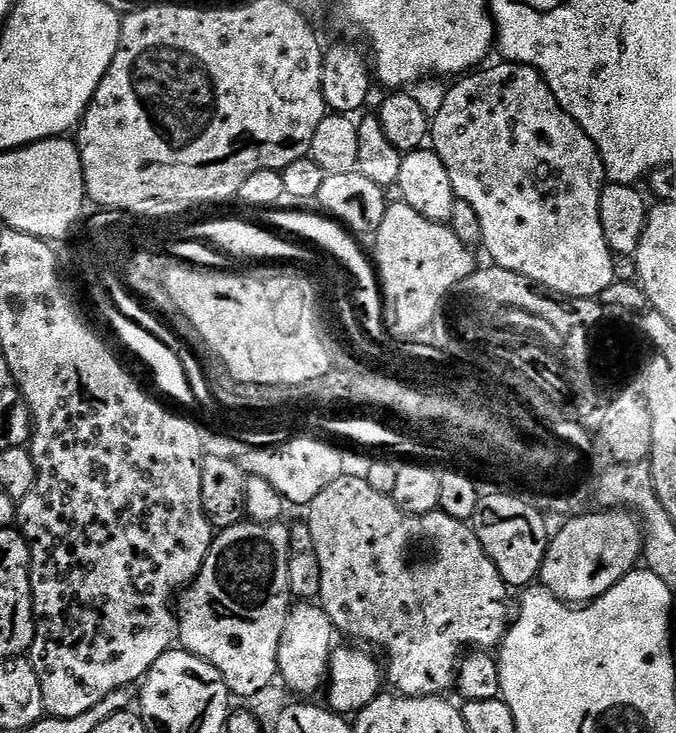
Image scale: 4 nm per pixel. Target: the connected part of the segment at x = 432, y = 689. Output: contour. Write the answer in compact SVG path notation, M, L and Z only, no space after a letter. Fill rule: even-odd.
M339 476L318 498L307 505L306 523L310 526L310 534L314 534L314 550L318 550L318 566L320 567L320 594L318 603L330 618L333 629L337 633L345 632L352 640L365 640L376 648L384 648L388 655L386 664L387 683L393 684L395 691L401 696L444 696L451 693L456 687L456 669L460 666L462 657L469 650L492 650L503 640L508 632L510 623L510 608L508 612L508 595L510 589L504 583L504 579L498 574L494 562L482 550L482 542L474 534L471 523L451 517L443 510L437 510L426 514L404 513L392 500L387 492L374 490L370 482L362 482L362 478L353 476Z

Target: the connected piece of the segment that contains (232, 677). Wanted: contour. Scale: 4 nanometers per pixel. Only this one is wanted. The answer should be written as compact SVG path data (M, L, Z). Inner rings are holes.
M241 522L217 531L206 562L195 581L178 596L178 644L181 649L214 666L226 682L229 693L236 696L256 696L264 692L278 676L278 642L286 626L294 597L290 590L288 555L292 533L284 522L254 524Z

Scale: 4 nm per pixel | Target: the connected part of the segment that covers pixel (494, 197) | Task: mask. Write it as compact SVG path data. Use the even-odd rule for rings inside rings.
M499 62L493 68L489 66L473 70L457 79L456 84L447 89L446 98L443 99L442 110L430 120L430 147L432 151L442 158L442 166L446 166L446 174L450 174L450 182L454 186L457 200L470 202L474 206L474 214L478 214L478 222L482 222L482 248L488 251L488 256L493 265L506 270L514 270L514 274L522 274L530 278L533 284L540 284L550 292L566 294L574 298L599 298L602 290L615 282L613 253L606 242L606 234L602 234L602 218L600 217L600 203L606 187L604 163L594 146L594 142L562 110L558 98L550 90L550 86L542 78L538 70L525 64Z

